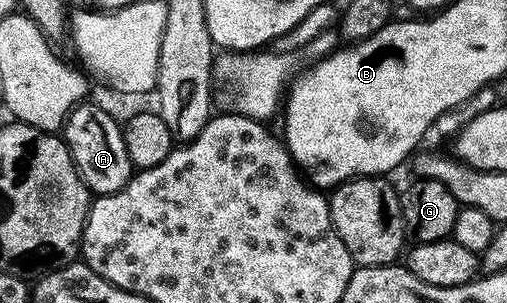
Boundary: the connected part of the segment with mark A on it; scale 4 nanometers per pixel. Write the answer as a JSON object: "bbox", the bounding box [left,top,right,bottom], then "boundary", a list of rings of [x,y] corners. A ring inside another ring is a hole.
{"bbox":[63,101,135,195],"boundary":[[[92,101],[78,103],[65,118],[63,138],[75,161],[77,172],[90,192],[110,195],[127,186],[135,168],[127,157],[125,132],[122,124],[113,120],[103,109],[99,109]]]}

